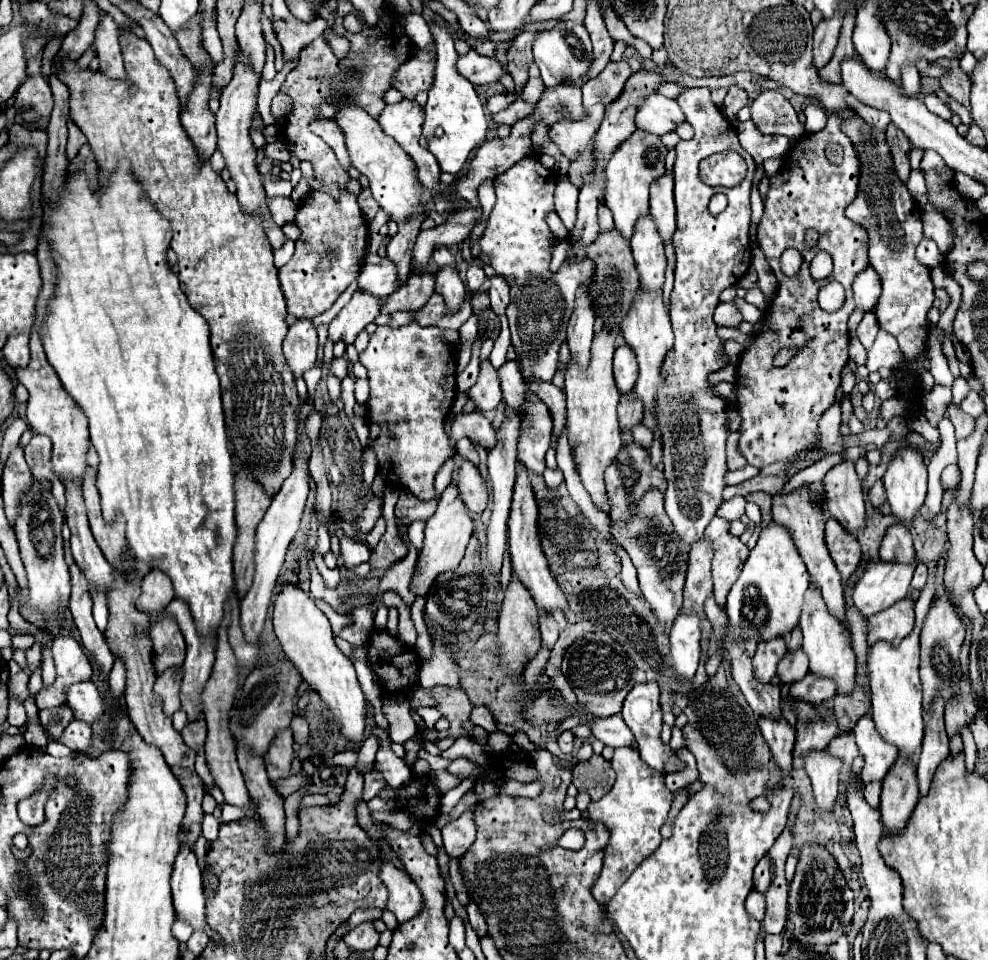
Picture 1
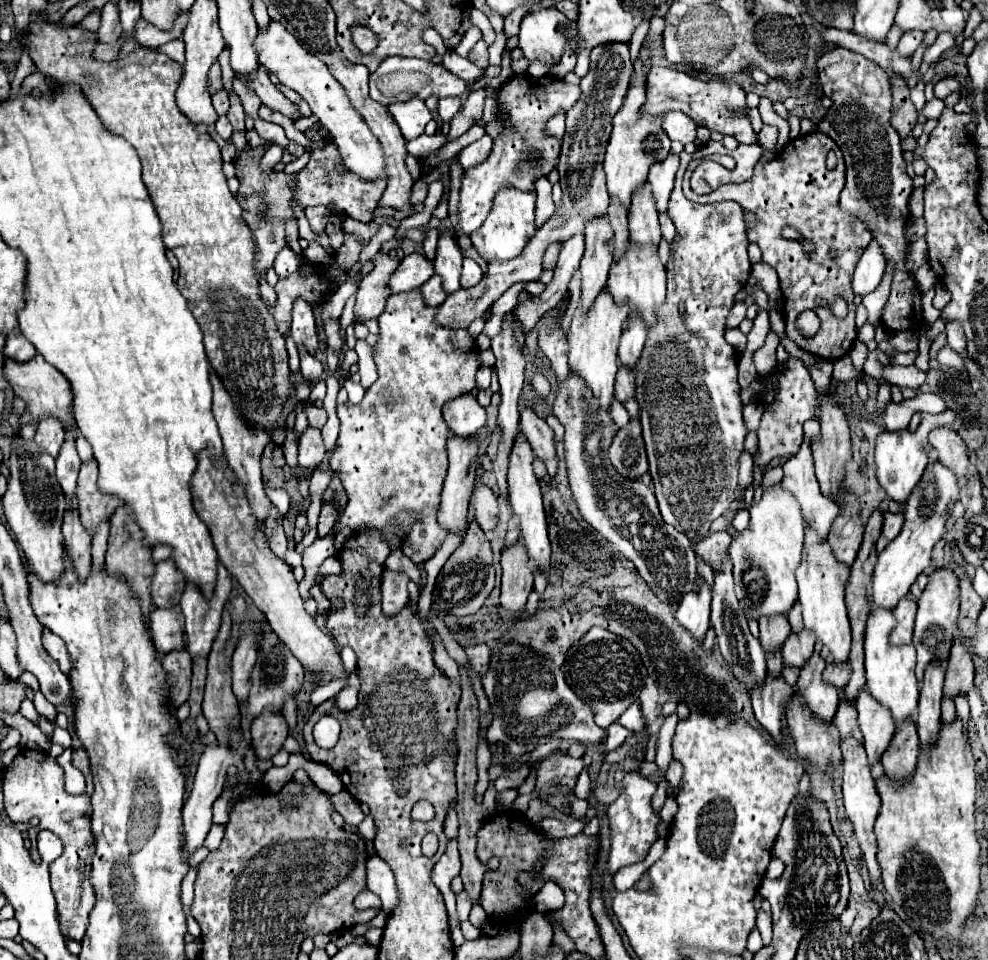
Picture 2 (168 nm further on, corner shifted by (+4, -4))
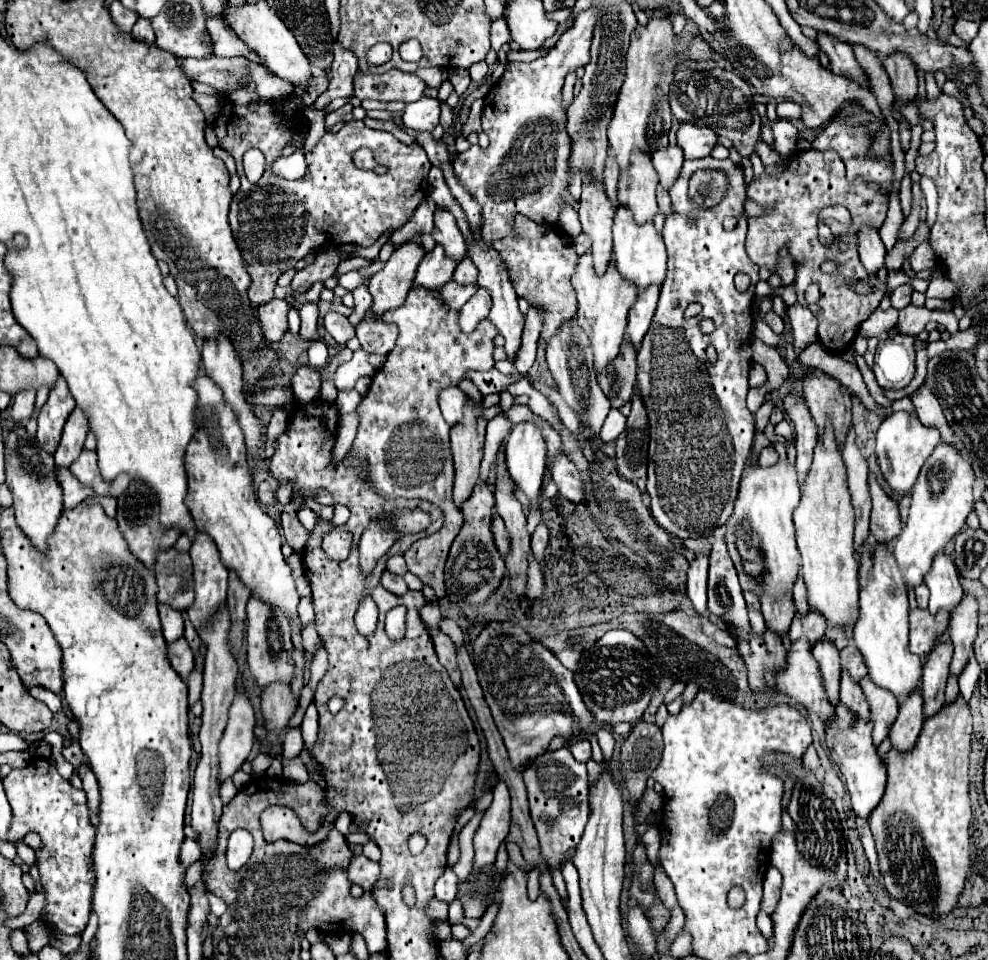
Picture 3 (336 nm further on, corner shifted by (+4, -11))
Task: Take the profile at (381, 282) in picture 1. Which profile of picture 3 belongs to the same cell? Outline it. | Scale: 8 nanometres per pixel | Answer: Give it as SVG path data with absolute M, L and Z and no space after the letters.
M436 245L422 259L422 263L418 267L418 273L416 273L416 279L414 279L414 287L438 289L452 279L454 269L456 269L456 261L446 255L442 245Z

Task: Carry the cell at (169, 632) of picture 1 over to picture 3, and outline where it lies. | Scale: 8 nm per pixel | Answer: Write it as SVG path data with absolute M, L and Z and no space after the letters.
M164 603L158 605L158 611L160 611L160 621L162 621L162 631L164 631L166 643L180 639L184 633L184 619L182 619L180 611L176 611Z

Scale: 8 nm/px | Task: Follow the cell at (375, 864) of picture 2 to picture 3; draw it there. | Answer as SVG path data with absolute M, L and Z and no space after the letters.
M354 855L348 865L348 879L354 885L360 885L364 891L370 891L378 879L380 865L370 861L366 855Z

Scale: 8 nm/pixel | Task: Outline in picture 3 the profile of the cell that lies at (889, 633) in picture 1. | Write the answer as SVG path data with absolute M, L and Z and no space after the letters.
M928 609L910 611L910 651L916 655L928 655L934 641L946 633L950 623L948 611L938 611L932 615Z

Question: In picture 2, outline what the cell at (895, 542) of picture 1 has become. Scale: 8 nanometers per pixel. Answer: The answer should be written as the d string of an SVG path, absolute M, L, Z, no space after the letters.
M884 512L884 526L882 526L882 534L876 542L876 550L882 552L902 530L902 524L904 524L904 516L902 514L890 514L890 512Z

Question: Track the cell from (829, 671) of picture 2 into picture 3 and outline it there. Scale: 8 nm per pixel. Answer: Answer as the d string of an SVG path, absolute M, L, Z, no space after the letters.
M850 643L846 649L840 651L840 657L842 657L842 667L850 671L850 675L860 681L866 673L868 673L868 667L864 663L864 657L862 653L854 647L854 643Z

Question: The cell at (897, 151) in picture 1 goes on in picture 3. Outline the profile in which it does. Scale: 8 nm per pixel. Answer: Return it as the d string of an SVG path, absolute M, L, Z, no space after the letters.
M892 53L884 59L884 69L890 77L894 95L900 99L896 101L898 105L908 105L916 93L918 93L918 77L916 77L916 65L906 53Z

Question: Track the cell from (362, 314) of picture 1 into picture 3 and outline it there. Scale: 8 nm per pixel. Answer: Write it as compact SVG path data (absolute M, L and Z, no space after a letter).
M404 243L400 245L388 263L384 263L382 271L374 273L370 283L370 293L374 297L372 313L380 317L384 311L404 303L408 291L412 289L412 281L416 277L416 269L424 259L426 251L420 243Z

